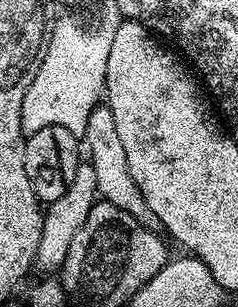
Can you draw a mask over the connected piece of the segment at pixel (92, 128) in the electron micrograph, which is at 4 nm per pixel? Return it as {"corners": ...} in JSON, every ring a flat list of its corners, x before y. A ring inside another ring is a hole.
{"corners":[[97,106,93,109,86,122,86,130,82,140,83,143,88,143,87,159,94,166,94,182,99,199,110,201,114,206,118,206,118,210,126,210,143,228,159,229,161,227,159,218,147,205,146,198,142,196,138,184,133,175,130,174,130,165,126,160,126,149,122,146,117,123,114,122,114,115,111,114,109,107]]}

